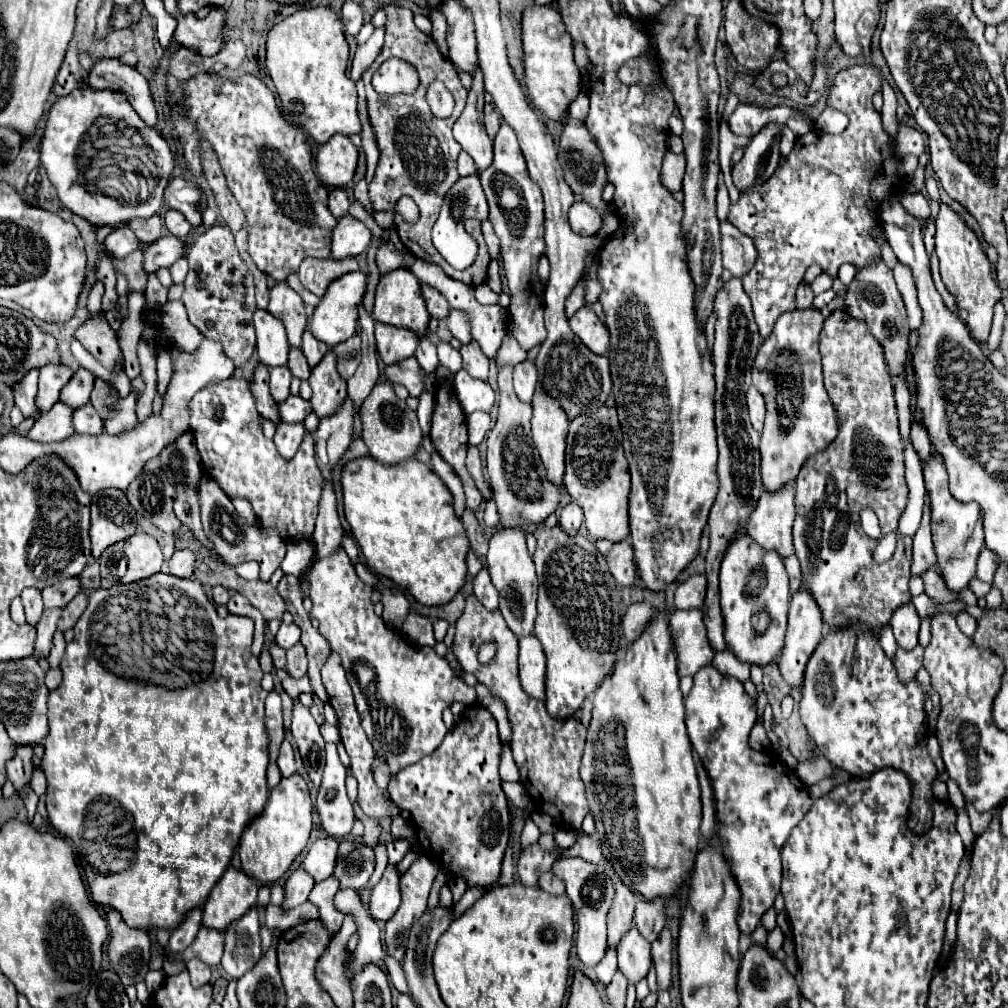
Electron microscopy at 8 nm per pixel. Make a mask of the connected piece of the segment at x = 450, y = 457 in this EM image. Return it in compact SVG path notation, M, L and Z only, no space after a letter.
M442 384L436 392L436 406L434 406L434 416L432 416L432 430L430 430L430 438L436 446L436 450L442 454L442 458L456 470L456 474L460 476L464 490L466 490L466 506L468 510L476 510L482 502L482 494L474 484L474 478L470 476L470 472L466 470L466 448L468 448L468 436L466 436L466 416L464 410L460 408L460 402L456 400L452 388L448 384Z

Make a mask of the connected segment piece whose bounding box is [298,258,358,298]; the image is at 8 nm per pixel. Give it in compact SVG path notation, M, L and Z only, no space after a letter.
M308 258L300 264L298 276L302 286L316 294L318 298L324 296L328 284L332 280L338 280L344 274L350 274L358 270L358 262L356 258L344 258L344 260L336 260L336 258L324 258L324 260L316 260L316 258Z

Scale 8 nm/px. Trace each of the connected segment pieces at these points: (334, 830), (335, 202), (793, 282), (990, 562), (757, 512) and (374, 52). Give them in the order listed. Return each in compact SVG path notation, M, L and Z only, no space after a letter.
M326 742L326 768L316 798L316 810L320 814L322 828L334 838L348 836L354 824L354 808L346 796L344 778L346 778L346 768L338 758L336 744Z
M334 188L330 192L330 198L328 198L328 208L332 212L334 218L340 218L340 216L346 216L348 214L348 206L350 206L350 198L348 198L348 192L344 188Z
M856 64L836 74L834 84L830 88L828 106L844 112L850 118L850 124L840 134L824 134L818 130L810 130L804 136L796 138L796 144L788 156L784 156L784 164L776 168L774 176L768 178L758 188L748 188L740 192L738 202L730 204L730 222L746 236L752 238L758 258L754 268L742 278L744 290L752 300L754 318L758 324L758 332L762 338L768 338L776 318L784 312L796 308L796 288L804 280L804 272L810 264L820 262L824 272L836 278L840 264L848 262L856 268L866 266L880 258L880 246L872 238L870 230L878 226L878 208L880 200L896 194L902 180L896 174L896 166L902 156L914 154L920 156L924 152L924 138L918 130L910 126L900 126L898 144L892 140L884 128L880 114L872 106L874 88L880 88L880 70L872 64Z
M984 548L984 550L980 552L980 558L978 558L978 574L976 574L976 576L978 576L982 582L992 584L992 578L994 578L994 572L996 572L998 564L1000 564L998 556L996 556L994 552L990 552L988 548Z
M794 486L780 492L762 492L758 506L754 508L746 532L764 550L776 550L782 558L794 554L792 524L794 524Z
M384 26L376 28L374 34L358 46L354 58L352 58L352 68L350 68L350 74L352 74L352 80L358 80L362 78L362 74L370 68L370 64L376 60L376 56L380 54L380 48L382 48L382 42L384 42Z

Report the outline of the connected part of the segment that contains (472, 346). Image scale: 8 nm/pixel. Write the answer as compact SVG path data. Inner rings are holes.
M470 342L466 346L460 348L462 354L462 368L478 380L486 380L488 378L488 358L482 354L480 346L476 342Z

